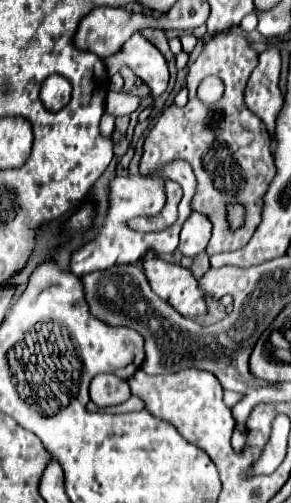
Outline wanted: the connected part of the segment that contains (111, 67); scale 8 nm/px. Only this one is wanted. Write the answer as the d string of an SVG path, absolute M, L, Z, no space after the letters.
M134 33L118 53L104 59L104 65L109 76L118 73L122 67L130 67L134 75L144 79L144 83L150 87L152 97L158 97L166 91L170 77L168 65L162 53L140 33Z

